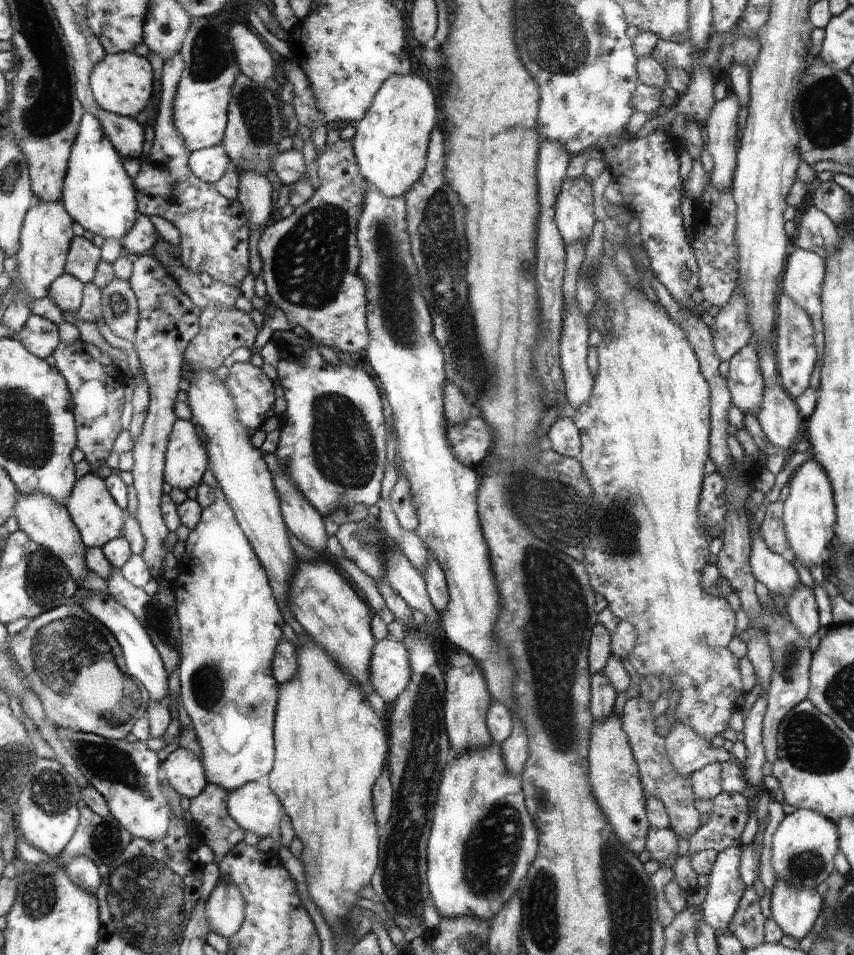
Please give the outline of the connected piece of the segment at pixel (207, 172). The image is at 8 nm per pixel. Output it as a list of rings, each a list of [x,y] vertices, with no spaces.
[[[220,144],[193,151],[189,167],[200,180],[215,184],[221,174],[228,170],[227,164],[230,161],[225,148]]]

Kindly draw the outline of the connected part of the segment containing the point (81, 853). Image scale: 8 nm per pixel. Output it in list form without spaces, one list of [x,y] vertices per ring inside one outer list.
[[[82,799],[77,805],[80,822],[58,860],[66,866],[73,858],[86,857],[97,867],[109,865],[132,840],[130,832],[118,821],[107,822],[92,812]]]

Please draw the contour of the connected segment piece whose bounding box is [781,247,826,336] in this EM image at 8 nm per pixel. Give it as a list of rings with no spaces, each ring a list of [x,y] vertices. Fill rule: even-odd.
[[[793,247],[781,278],[782,290],[810,313],[818,336],[822,336],[823,331],[820,295],[825,270],[825,260],[821,256],[800,247]]]

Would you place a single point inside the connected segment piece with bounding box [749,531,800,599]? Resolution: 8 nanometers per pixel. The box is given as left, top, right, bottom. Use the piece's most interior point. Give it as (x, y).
(775, 571)

